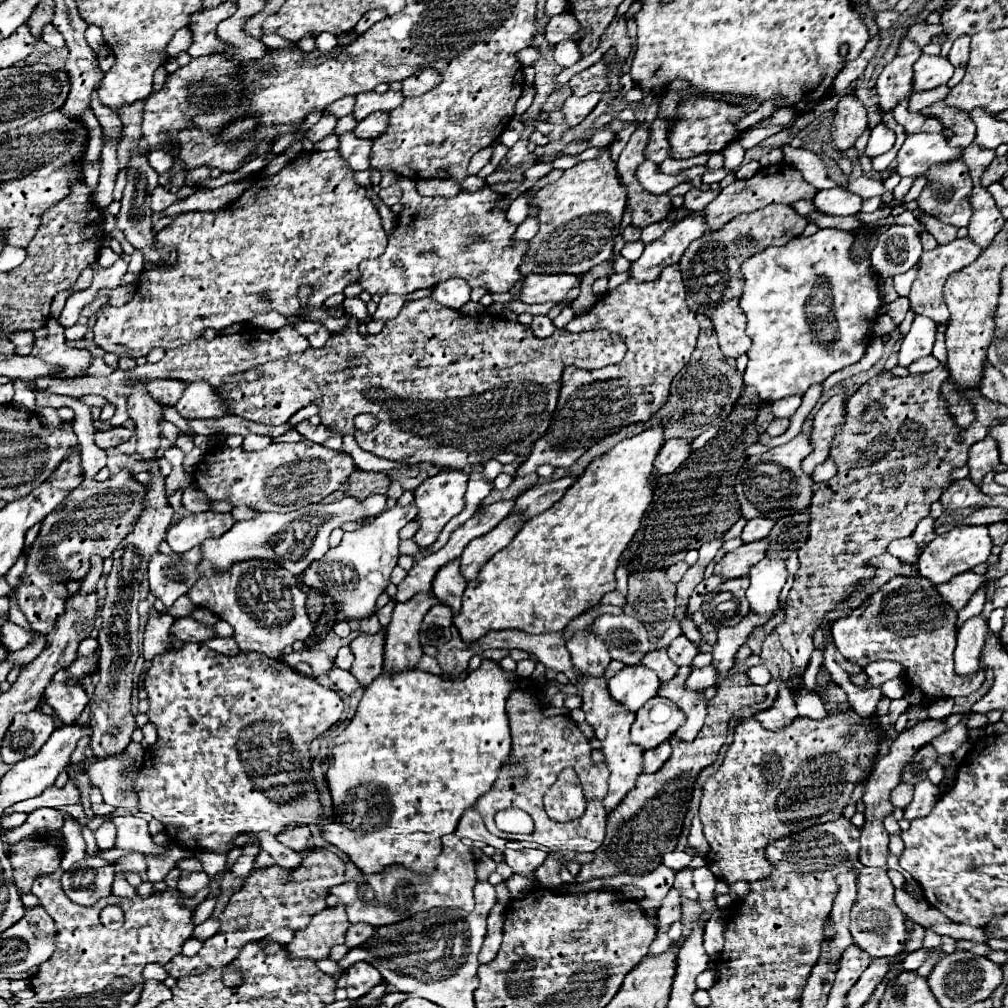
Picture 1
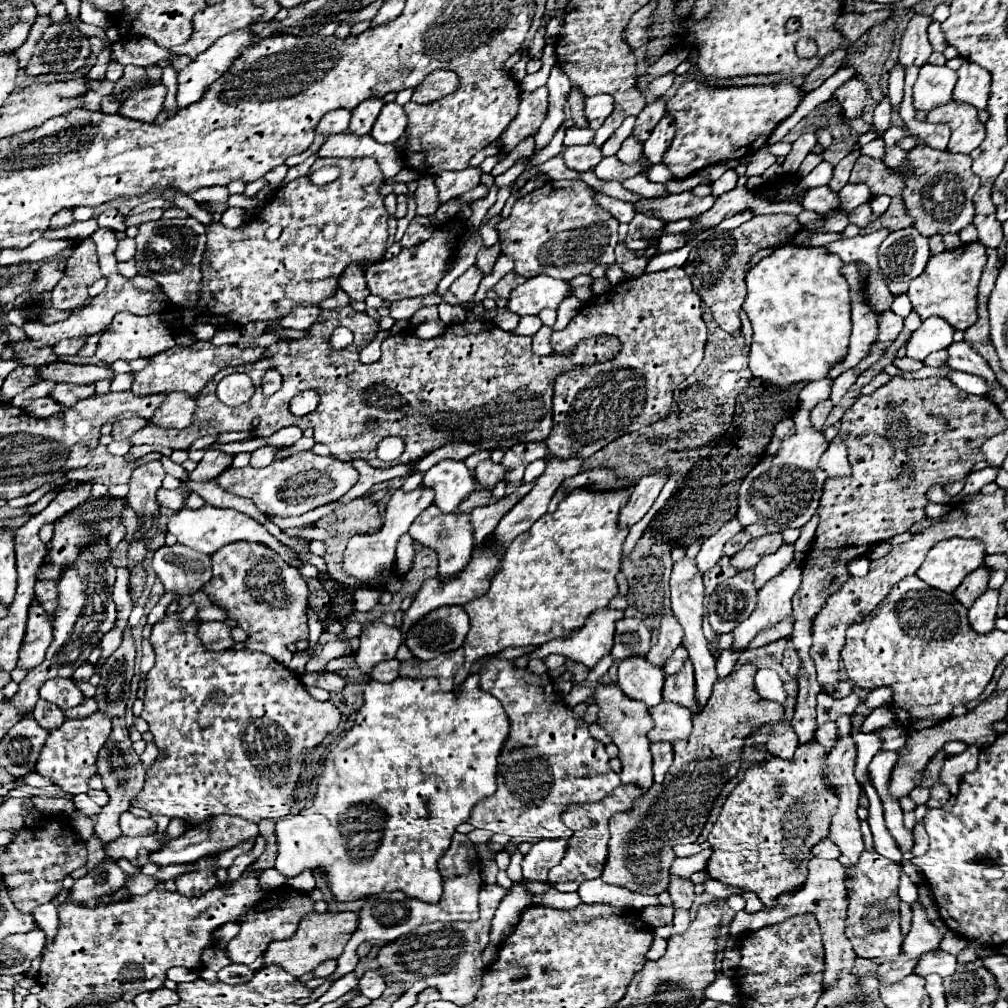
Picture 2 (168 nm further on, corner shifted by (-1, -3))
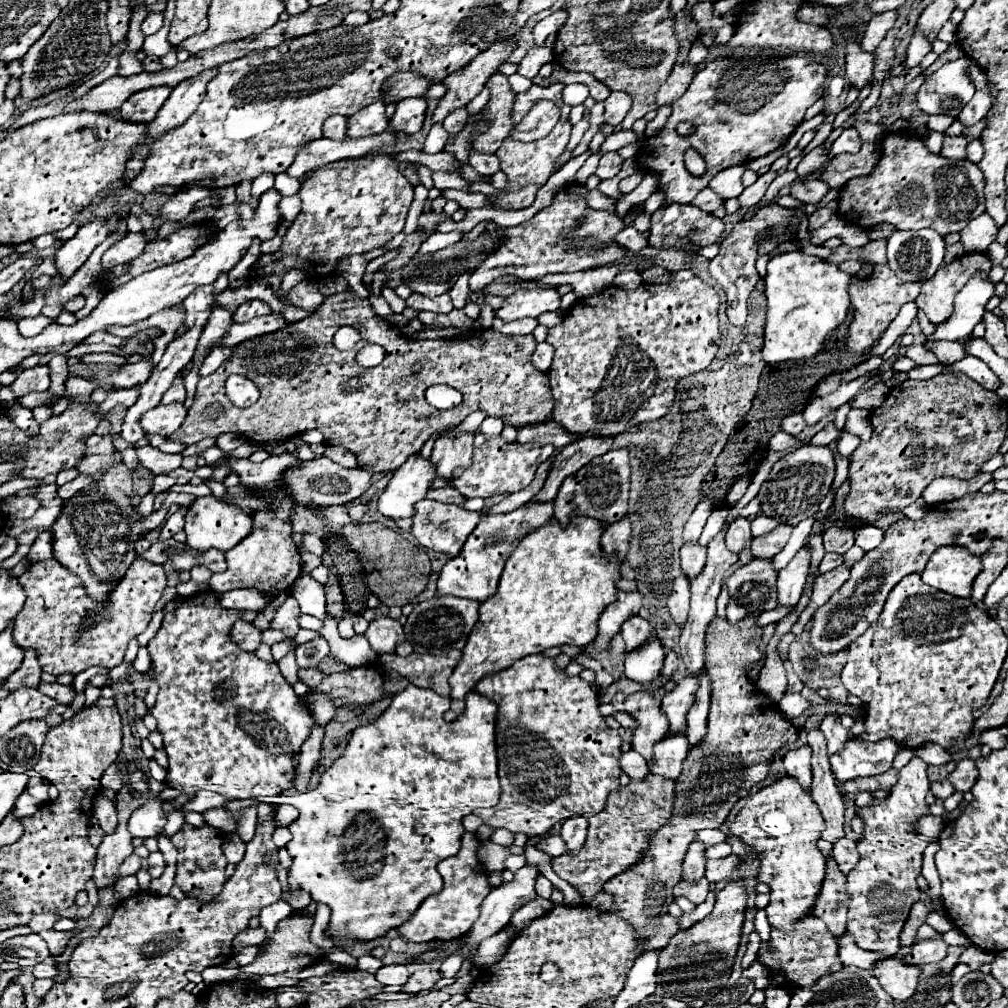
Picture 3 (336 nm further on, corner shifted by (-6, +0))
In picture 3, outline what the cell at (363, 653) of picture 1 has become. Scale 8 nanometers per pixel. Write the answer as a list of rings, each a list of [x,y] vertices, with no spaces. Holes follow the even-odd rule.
[[[389,615],[375,617],[369,623],[369,629],[365,631],[365,637],[369,639],[373,651],[377,651],[377,653],[395,653],[395,645],[405,641],[401,623],[391,619]]]

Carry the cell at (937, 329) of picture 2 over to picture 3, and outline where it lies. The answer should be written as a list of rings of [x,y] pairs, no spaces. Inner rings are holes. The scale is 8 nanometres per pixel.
[[[977,273],[973,279],[969,279],[963,291],[957,293],[953,315],[949,317],[947,323],[937,325],[937,331],[931,335],[931,341],[967,339],[973,327],[983,319],[985,305],[993,297],[993,291],[995,291],[995,283],[989,277],[981,277]]]

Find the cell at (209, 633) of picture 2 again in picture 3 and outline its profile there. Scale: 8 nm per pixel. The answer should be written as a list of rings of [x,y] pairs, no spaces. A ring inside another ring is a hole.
[[[237,621],[231,631],[231,639],[237,641],[237,645],[245,651],[257,651],[257,647],[261,645],[261,629],[257,629],[253,623]]]

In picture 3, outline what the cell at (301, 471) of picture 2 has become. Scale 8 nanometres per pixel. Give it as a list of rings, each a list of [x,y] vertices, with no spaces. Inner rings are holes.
[[[319,457],[313,461],[303,461],[299,469],[289,471],[289,475],[285,475],[285,483],[289,483],[289,489],[293,491],[297,503],[303,505],[315,503],[319,507],[327,507],[327,505],[343,505],[361,497],[371,487],[371,473],[361,467],[345,469],[327,457]]]

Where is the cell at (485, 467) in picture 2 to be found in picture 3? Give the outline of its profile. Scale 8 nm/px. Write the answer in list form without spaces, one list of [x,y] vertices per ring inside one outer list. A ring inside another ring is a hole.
[[[497,435],[493,439],[487,439],[479,449],[473,451],[473,463],[471,467],[457,467],[451,475],[449,485],[455,487],[465,499],[473,497],[493,497],[501,493],[517,493],[533,479],[537,467],[539,467],[539,455],[541,447],[535,445],[519,445],[519,443],[507,443],[503,435]]]

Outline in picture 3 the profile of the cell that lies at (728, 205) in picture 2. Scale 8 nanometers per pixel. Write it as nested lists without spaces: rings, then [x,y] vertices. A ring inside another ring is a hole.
[[[767,171],[767,173],[761,175],[753,185],[745,187],[745,191],[739,195],[741,207],[755,207],[755,205],[763,199],[767,187],[771,185],[771,181],[773,181],[775,177],[777,177],[777,171]]]

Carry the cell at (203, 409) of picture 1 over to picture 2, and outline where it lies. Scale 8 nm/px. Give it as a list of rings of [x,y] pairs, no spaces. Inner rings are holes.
[[[168,394],[160,410],[150,418],[152,424],[162,428],[188,428],[192,424],[192,416],[198,410],[198,402],[188,394]]]

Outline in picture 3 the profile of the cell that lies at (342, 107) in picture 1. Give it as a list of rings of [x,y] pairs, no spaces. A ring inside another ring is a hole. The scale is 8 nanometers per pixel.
[[[343,115],[329,117],[323,125],[323,137],[337,139],[337,141],[345,139],[347,137],[347,117],[343,117]]]

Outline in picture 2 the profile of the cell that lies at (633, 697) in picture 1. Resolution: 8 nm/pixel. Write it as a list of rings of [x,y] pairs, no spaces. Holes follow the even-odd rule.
[[[628,658],[618,666],[618,688],[632,700],[658,706],[662,700],[664,672],[646,658]]]

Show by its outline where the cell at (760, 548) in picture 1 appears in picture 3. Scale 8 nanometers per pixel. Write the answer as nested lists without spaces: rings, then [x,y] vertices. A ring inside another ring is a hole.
[[[777,525],[771,533],[755,537],[751,543],[751,553],[753,557],[761,557],[761,559],[771,559],[773,555],[777,555],[781,551],[781,547],[787,545],[789,535],[791,535],[791,525]]]

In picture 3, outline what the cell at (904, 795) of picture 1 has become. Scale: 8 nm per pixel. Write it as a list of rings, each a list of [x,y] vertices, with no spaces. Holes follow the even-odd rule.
[[[945,779],[945,781],[937,781],[937,783],[931,783],[931,791],[935,793],[937,799],[947,799],[947,797],[951,797],[951,795],[955,793],[955,789],[953,789],[953,785],[951,785],[949,779]]]

